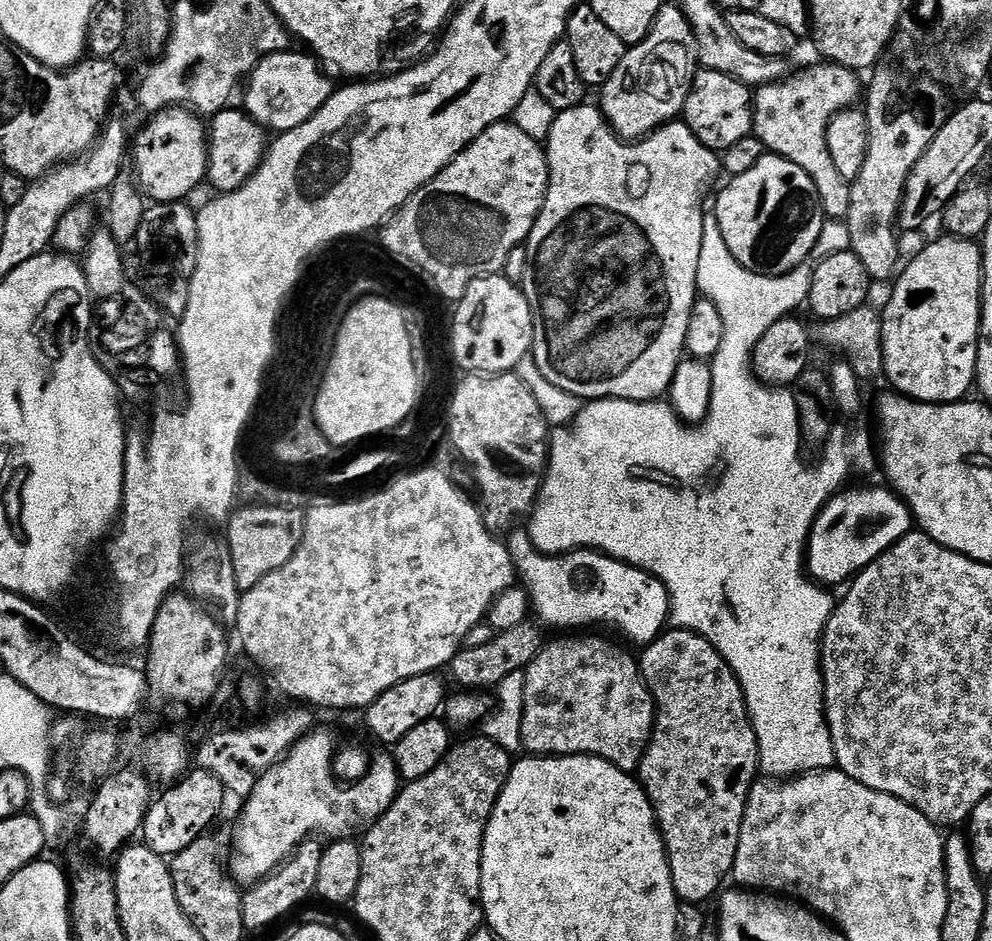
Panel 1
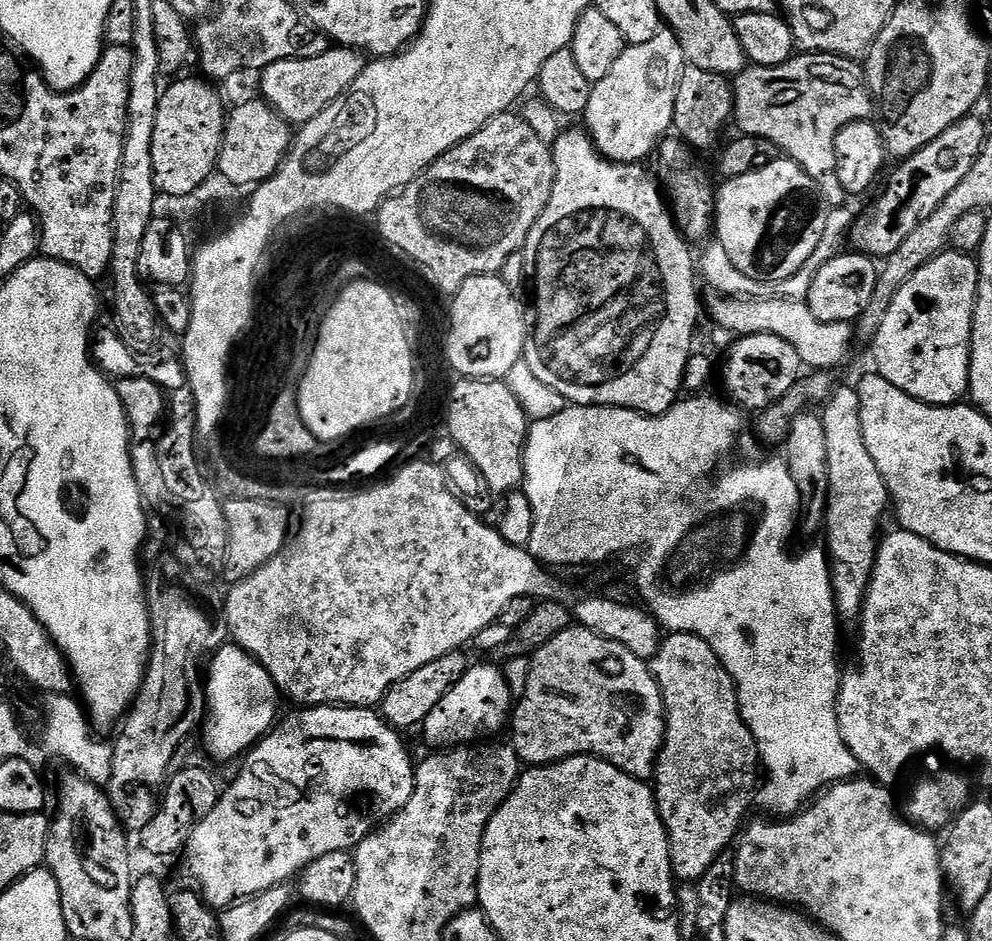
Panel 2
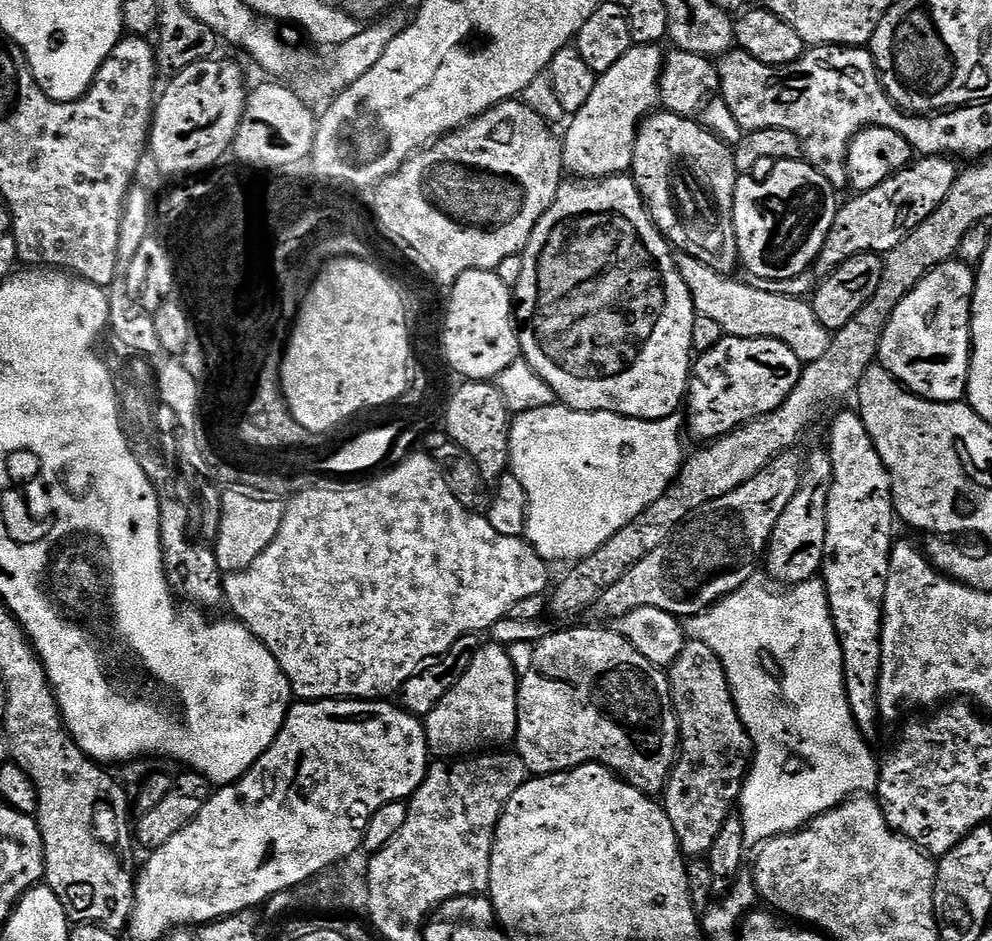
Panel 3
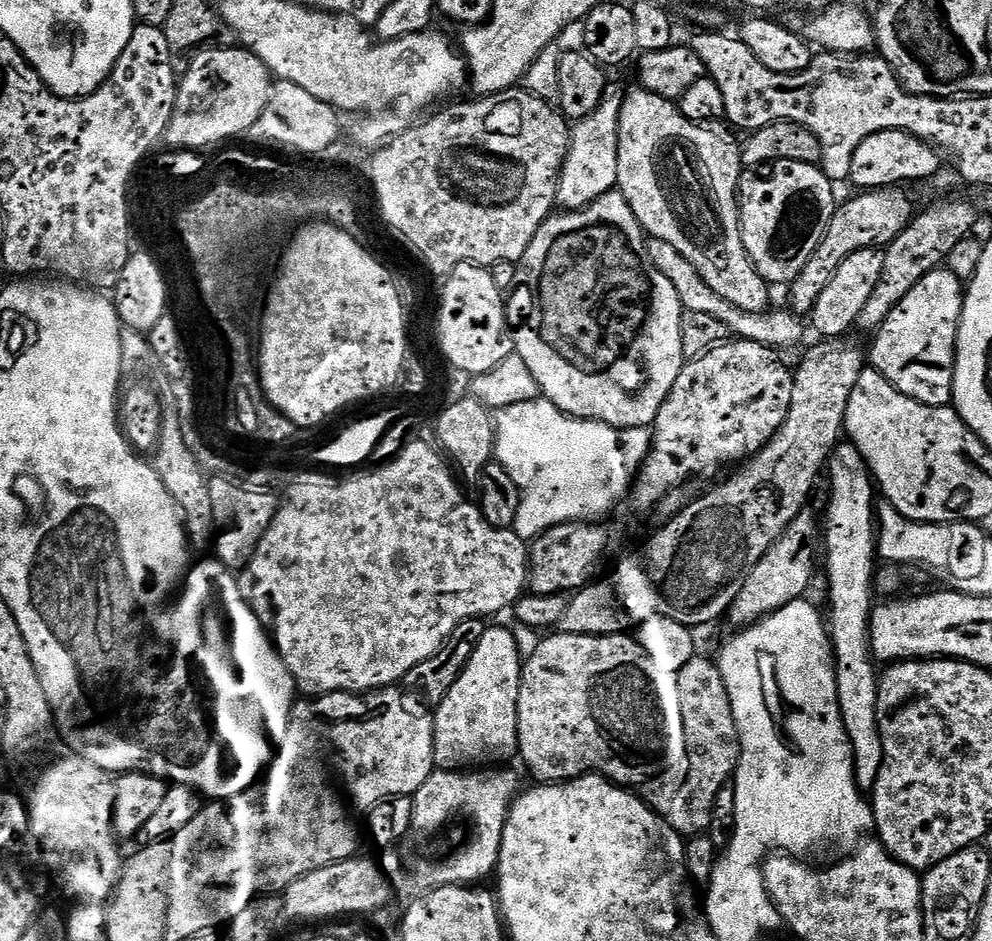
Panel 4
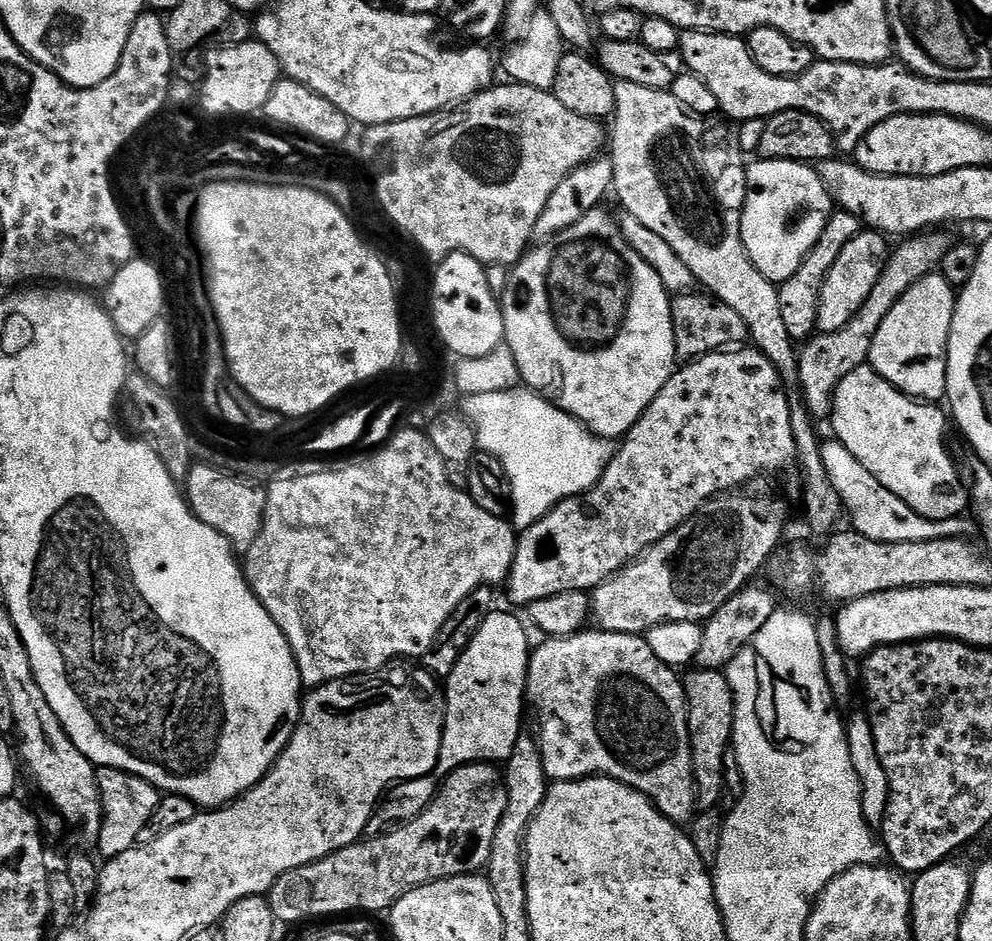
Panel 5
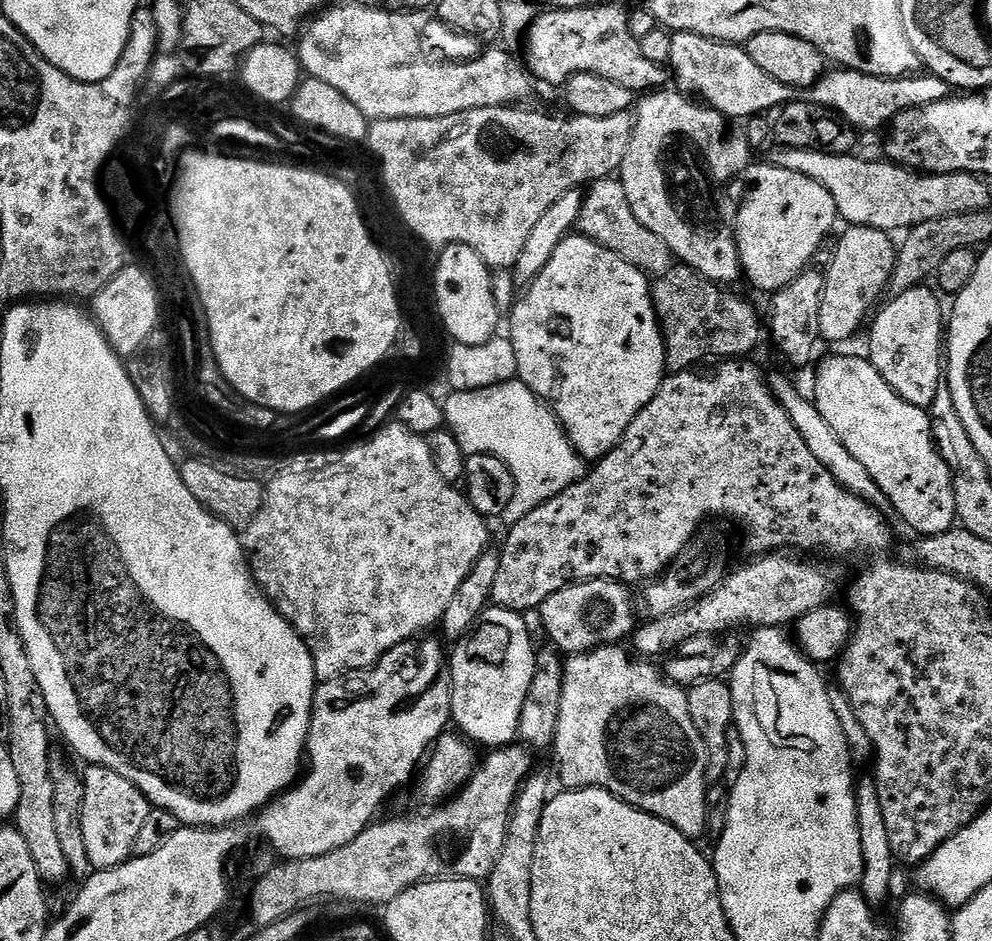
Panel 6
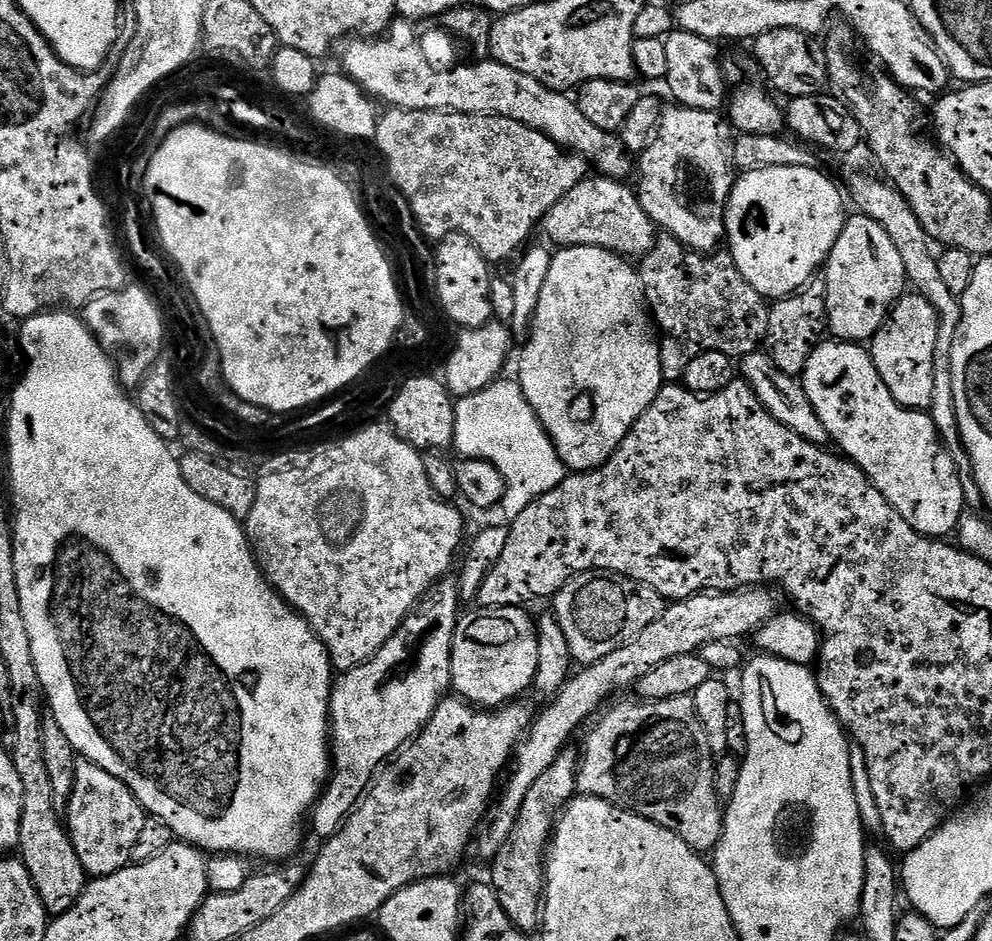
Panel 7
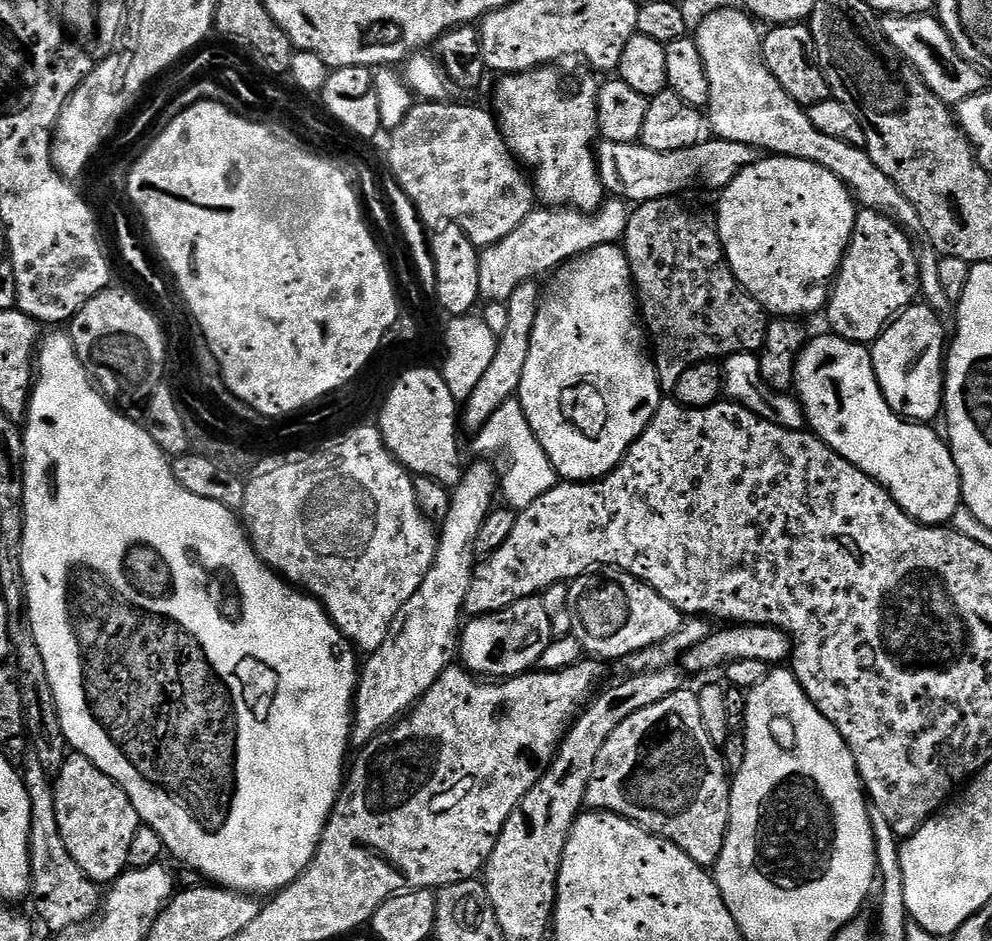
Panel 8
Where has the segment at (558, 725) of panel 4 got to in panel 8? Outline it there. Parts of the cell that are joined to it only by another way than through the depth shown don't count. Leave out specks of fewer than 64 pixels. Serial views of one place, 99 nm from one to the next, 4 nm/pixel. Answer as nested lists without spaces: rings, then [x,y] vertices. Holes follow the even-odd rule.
[[[685,690],[678,694],[670,694],[670,698],[662,698],[662,702],[657,702],[655,706],[646,706],[642,710],[638,710],[638,714],[630,714],[630,718],[626,718],[626,722],[622,722],[622,726],[618,726],[618,730],[614,730],[614,734],[610,734],[610,738],[606,738],[606,746],[602,746],[602,754],[598,754],[598,762],[594,766],[594,778],[590,778],[590,786],[586,790],[584,803],[589,809],[598,812],[613,812],[615,816],[633,820],[647,832],[652,832],[655,836],[660,836],[663,840],[668,840],[674,846],[678,846],[686,855],[694,858],[694,862],[698,862],[701,868],[711,869],[718,862],[718,858],[722,854],[722,846],[726,842],[730,822],[731,793],[732,780],[728,768],[724,764],[724,755],[710,738],[710,734],[706,734],[706,726],[702,726],[702,714],[698,710],[696,692]]]

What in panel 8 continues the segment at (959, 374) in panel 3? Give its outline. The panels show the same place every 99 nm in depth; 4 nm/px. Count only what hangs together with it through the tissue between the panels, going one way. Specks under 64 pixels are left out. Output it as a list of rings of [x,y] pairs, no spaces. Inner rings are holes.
[[[917,302],[901,312],[871,345],[872,365],[886,402],[909,422],[931,425],[944,407],[946,336],[940,313]]]

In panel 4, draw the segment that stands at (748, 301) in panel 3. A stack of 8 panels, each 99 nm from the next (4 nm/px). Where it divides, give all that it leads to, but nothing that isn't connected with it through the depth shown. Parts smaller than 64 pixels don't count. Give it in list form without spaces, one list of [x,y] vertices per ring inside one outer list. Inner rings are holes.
[[[649,239],[648,256],[652,259],[652,264],[658,270],[662,270],[662,274],[666,274],[666,278],[670,278],[670,282],[674,282],[674,288],[678,290],[678,296],[685,313],[710,314],[727,326],[733,337],[758,342],[768,348],[785,350],[784,348],[796,348],[803,342],[805,321],[795,312],[791,310],[785,310],[785,312],[775,312],[775,310],[747,312],[740,310],[738,306],[732,306],[730,302],[726,302],[726,298],[716,294],[706,284],[702,274],[694,268],[693,263],[687,258],[682,258],[682,254],[678,254],[678,250],[674,250],[674,246],[670,246],[670,242]]]

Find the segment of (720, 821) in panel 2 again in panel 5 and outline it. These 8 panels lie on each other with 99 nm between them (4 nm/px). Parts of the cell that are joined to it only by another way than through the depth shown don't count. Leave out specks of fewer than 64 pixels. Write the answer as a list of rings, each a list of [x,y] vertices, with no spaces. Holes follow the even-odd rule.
[[[696,668],[687,675],[683,677],[684,697],[688,703],[688,733],[692,747],[692,773],[696,783],[696,806],[700,810],[715,809],[724,794],[724,772],[726,758],[732,746],[736,699],[723,671],[715,668]]]

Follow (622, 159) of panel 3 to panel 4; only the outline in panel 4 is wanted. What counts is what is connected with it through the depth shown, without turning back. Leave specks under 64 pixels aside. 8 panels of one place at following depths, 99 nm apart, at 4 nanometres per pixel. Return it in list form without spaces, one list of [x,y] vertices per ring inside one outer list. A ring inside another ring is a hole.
[[[616,82],[604,90],[604,101],[586,118],[575,121],[570,132],[568,153],[556,184],[556,203],[561,209],[575,210],[593,204],[599,196],[616,188],[618,178],[618,142],[620,141],[620,111],[625,93]]]

